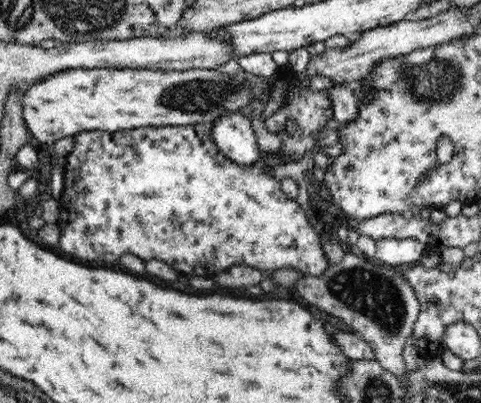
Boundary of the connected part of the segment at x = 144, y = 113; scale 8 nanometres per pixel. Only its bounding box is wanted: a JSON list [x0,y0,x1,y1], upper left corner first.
[20,67,270,144]

